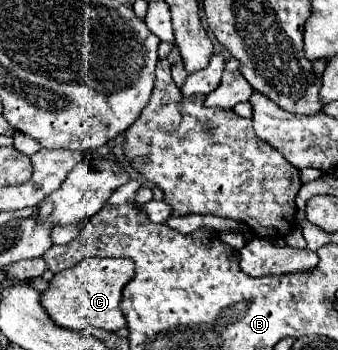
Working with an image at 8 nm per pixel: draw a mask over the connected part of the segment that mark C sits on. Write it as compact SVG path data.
M90 257L54 275L50 289L42 295L42 305L60 327L84 331L86 327L100 327L106 331L118 331L126 327L126 317L120 311L122 289L134 277L132 259L98 259Z

